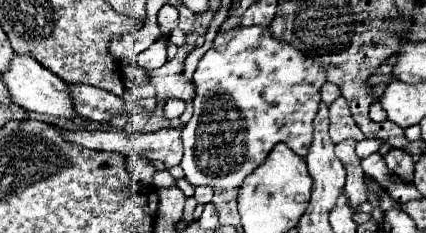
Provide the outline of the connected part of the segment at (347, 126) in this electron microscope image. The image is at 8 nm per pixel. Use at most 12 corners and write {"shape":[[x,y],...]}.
{"shape":[[348,102],[330,104],[330,140],[360,142],[364,134],[356,126]]}

